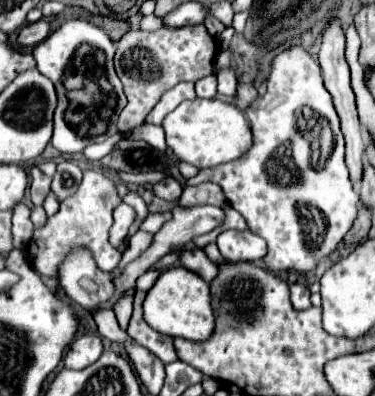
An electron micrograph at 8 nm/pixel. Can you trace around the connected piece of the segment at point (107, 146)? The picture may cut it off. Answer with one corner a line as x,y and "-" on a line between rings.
115,134
109,140
105,140
103,144
89,144
89,148
85,148
83,156
89,158
89,160
101,160
103,156
107,156
113,150
113,146
117,144
119,138
121,138
121,134

